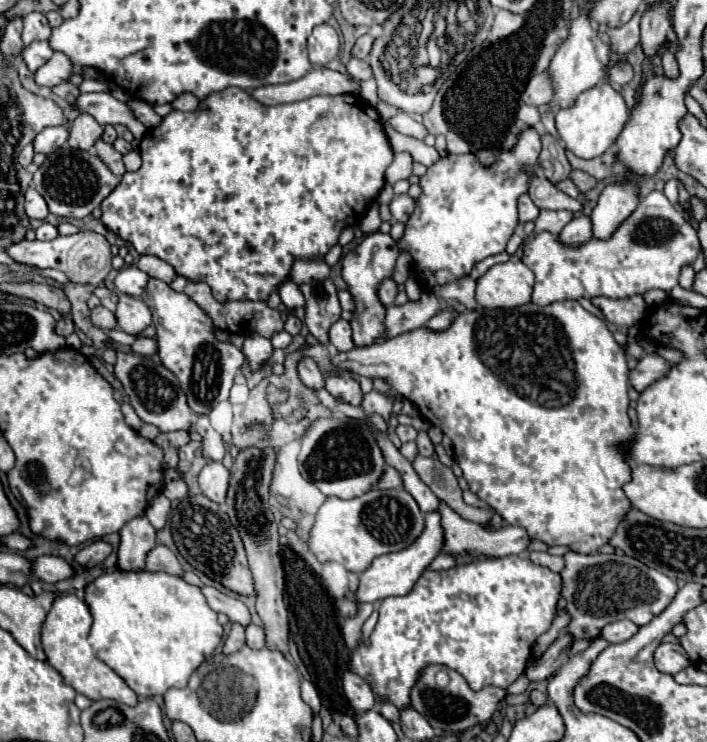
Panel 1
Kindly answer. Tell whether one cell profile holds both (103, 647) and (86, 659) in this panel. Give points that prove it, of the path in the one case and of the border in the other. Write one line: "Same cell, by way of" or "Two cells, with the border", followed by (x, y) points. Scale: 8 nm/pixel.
Two cells, with the border (85, 600), (93, 618), (88, 642), (94, 654), (104, 664), (112, 668), (140, 698)

